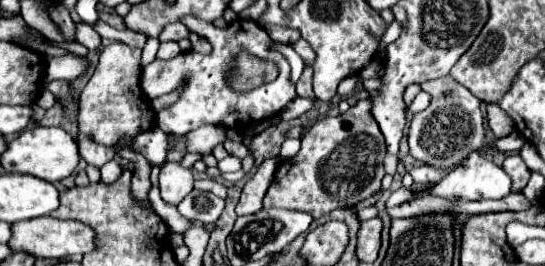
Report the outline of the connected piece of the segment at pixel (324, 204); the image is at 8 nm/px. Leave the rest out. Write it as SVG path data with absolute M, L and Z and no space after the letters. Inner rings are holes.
M360 99L354 107L350 107L346 113L338 115L338 117L326 117L316 121L310 131L302 137L302 149L298 151L298 155L294 155L288 161L282 161L274 181L270 185L270 189L264 195L264 209L270 207L280 207L280 209L298 209L304 213L310 213L314 219L328 215L332 209L336 207L346 207L346 205L356 205L358 201L364 201L368 197L374 195L374 191L378 191L380 181L384 177L384 157L386 157L386 145L384 145L384 137L382 131L378 129L378 123L374 121L372 113L370 113L370 99ZM342 145L342 163L320 163L322 159L330 157L336 147Z

